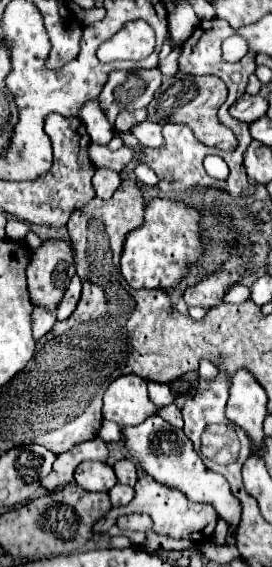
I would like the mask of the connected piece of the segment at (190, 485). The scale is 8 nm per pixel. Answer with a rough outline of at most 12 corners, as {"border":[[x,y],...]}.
{"border":[[162,416],[122,428],[156,482],[212,504],[232,526],[240,502]]}

